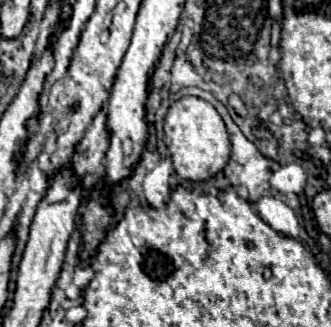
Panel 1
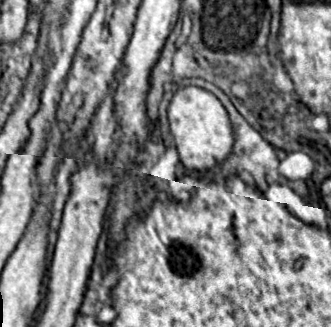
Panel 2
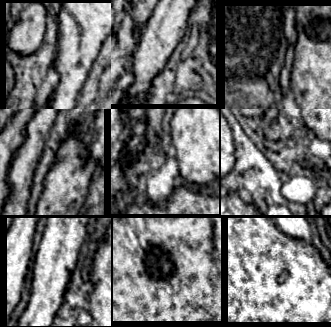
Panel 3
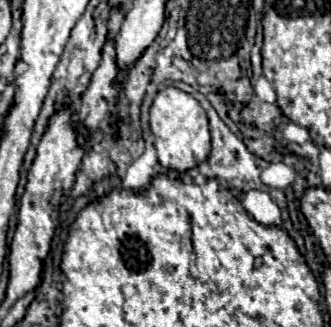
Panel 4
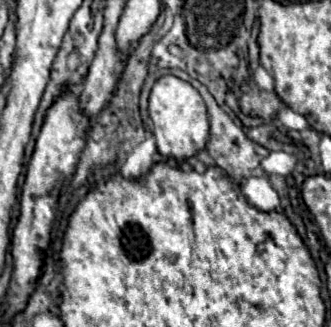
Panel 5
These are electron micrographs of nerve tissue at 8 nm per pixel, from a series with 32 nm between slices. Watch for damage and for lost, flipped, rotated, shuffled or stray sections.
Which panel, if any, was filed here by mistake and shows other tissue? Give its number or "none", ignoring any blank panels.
none

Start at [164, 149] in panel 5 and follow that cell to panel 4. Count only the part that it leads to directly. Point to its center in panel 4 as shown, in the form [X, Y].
[183, 138]

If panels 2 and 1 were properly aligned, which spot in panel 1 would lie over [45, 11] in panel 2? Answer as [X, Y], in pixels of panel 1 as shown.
[45, 13]

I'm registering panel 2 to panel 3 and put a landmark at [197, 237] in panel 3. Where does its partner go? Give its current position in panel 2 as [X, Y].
[218, 229]

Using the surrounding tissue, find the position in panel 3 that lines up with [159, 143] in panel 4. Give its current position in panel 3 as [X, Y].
[180, 153]

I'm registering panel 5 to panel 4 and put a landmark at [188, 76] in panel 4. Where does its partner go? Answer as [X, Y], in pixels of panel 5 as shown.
[186, 65]

